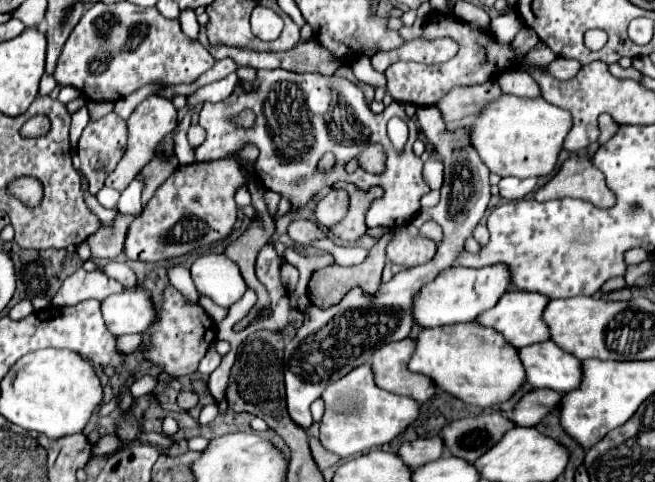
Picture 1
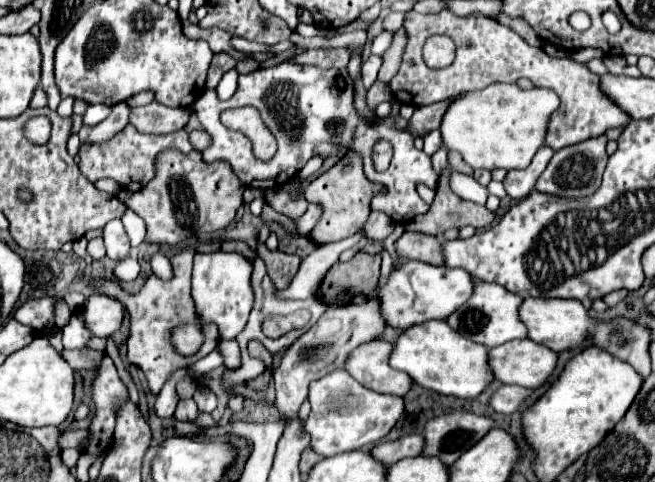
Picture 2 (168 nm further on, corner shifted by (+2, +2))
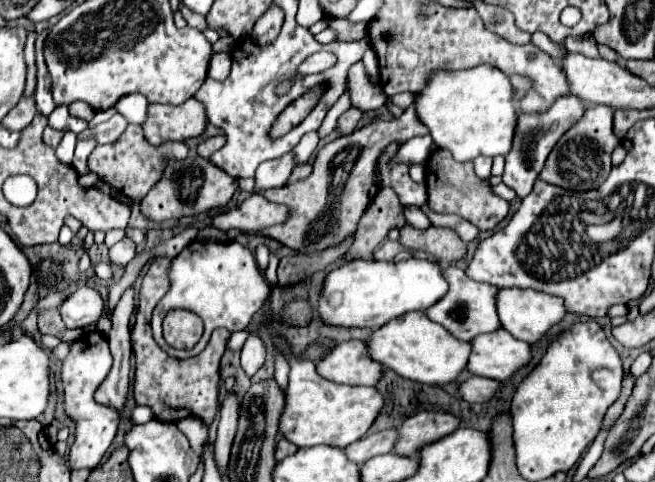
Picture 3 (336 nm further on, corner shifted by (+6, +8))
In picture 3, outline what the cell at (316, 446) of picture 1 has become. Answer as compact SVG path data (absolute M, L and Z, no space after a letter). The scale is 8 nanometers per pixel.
M279 436L279 440L277 440L277 450L275 450L275 458L281 462L281 460L285 460L287 456L293 456L297 450L299 450L299 448L297 448L295 444L289 444L289 440L285 440L283 436Z

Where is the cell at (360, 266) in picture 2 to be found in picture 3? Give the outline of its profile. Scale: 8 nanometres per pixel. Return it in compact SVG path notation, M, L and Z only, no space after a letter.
M383 188L367 208L365 216L359 222L355 242L345 260L375 260L373 250L385 240L391 226L405 226L403 206L397 200L397 194L391 188Z

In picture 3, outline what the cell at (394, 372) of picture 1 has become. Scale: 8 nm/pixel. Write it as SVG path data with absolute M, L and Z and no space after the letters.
M349 340L337 344L319 364L317 372L339 384L375 386L381 380L381 364L369 356L367 340Z

